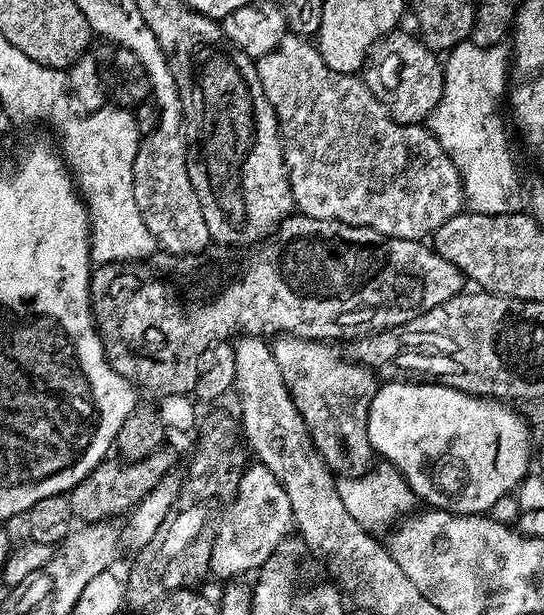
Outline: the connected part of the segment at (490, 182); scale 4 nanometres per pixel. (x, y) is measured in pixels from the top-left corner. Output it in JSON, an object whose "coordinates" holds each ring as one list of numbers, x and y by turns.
{"coordinates":[[467,41,450,48,448,58,458,64,451,71,449,68,448,82,444,85,436,109,430,115,428,130,436,137,436,141,440,141,440,145,444,149,444,153,448,153,452,165,456,165,456,169,462,178,464,203,469,210,485,215,503,215,509,211,522,211,524,207,524,187,522,191,521,185,518,184,518,171,514,168,514,159,510,156,509,145,506,144,506,131,502,128,502,121,498,117,498,91,492,84,485,83,484,80,474,79,477,75,485,73,486,67,482,63,502,63,505,59,507,62,507,48,502,45,481,47]]}

